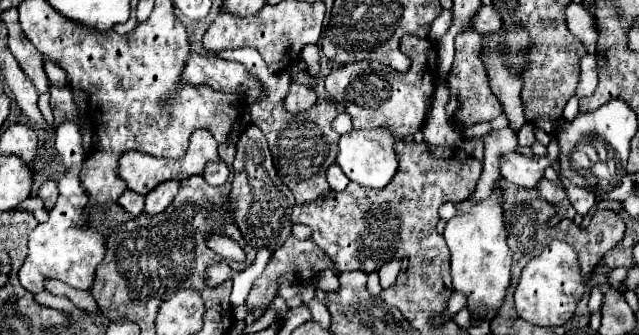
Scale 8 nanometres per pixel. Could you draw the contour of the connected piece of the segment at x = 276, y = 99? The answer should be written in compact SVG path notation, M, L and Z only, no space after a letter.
M228 49L228 51L218 51L216 57L228 59L228 61L238 61L242 63L250 73L254 73L262 85L268 85L266 95L250 105L252 113L252 123L262 129L262 133L268 139L274 167L278 171L278 177L288 185L288 189L294 193L296 203L310 203L316 201L324 195L330 193L330 185L326 181L326 169L336 161L338 153L338 139L340 135L332 129L332 121L338 115L338 107L330 99L318 99L314 109L308 109L304 113L288 113L284 109L284 99L288 95L288 83L286 79L288 73L270 73L262 57L254 49Z

